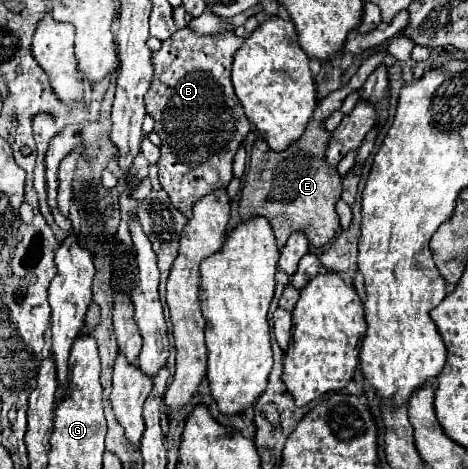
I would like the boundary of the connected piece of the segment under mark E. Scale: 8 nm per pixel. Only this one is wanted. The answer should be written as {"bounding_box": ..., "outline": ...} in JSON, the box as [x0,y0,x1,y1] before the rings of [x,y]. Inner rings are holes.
{"bounding_box":[240,119,342,249],"outline":[[[312,119],[302,137],[284,151],[270,149],[262,137],[252,145],[250,167],[242,177],[240,217],[244,221],[256,215],[266,217],[272,223],[280,249],[294,231],[304,231],[316,247],[326,245],[340,231],[336,201],[342,195],[342,177],[336,167],[326,165],[328,143],[330,133],[324,129],[322,121]]]}

